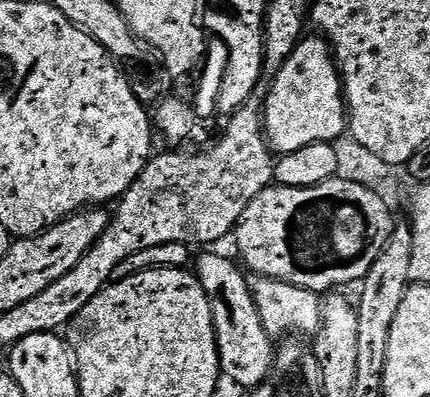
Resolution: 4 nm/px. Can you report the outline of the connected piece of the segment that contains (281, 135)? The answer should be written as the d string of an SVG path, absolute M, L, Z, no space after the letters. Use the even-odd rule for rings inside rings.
M314 36L300 40L299 46L283 60L281 71L274 74L263 103L263 132L268 145L279 155L311 144L338 142L338 137L349 129L343 79L335 64L335 55L322 36Z

